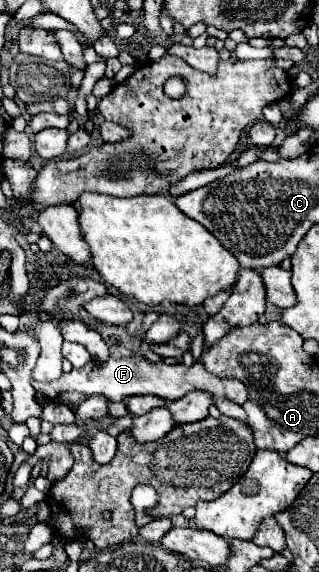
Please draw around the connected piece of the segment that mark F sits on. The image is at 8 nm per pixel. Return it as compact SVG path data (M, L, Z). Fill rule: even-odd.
M111 345L107 361L91 359L85 367L71 369L71 373L63 373L59 379L55 379L51 383L39 383L35 379L31 379L31 383L33 383L35 391L43 393L47 399L51 399L55 403L69 405L69 407L79 405L89 395L103 395L109 401L125 401L127 397L133 397L133 395L159 395L167 401L175 401L175 399L181 399L183 395L187 395L193 389L209 391L215 399L217 397L227 397L227 399L235 401L237 405L243 405L245 399L247 399L247 387L241 381L231 379L231 377L229 379L215 377L199 361L193 367L187 367L183 363L165 365L163 361L161 363L151 363L143 355L131 351L123 345Z

